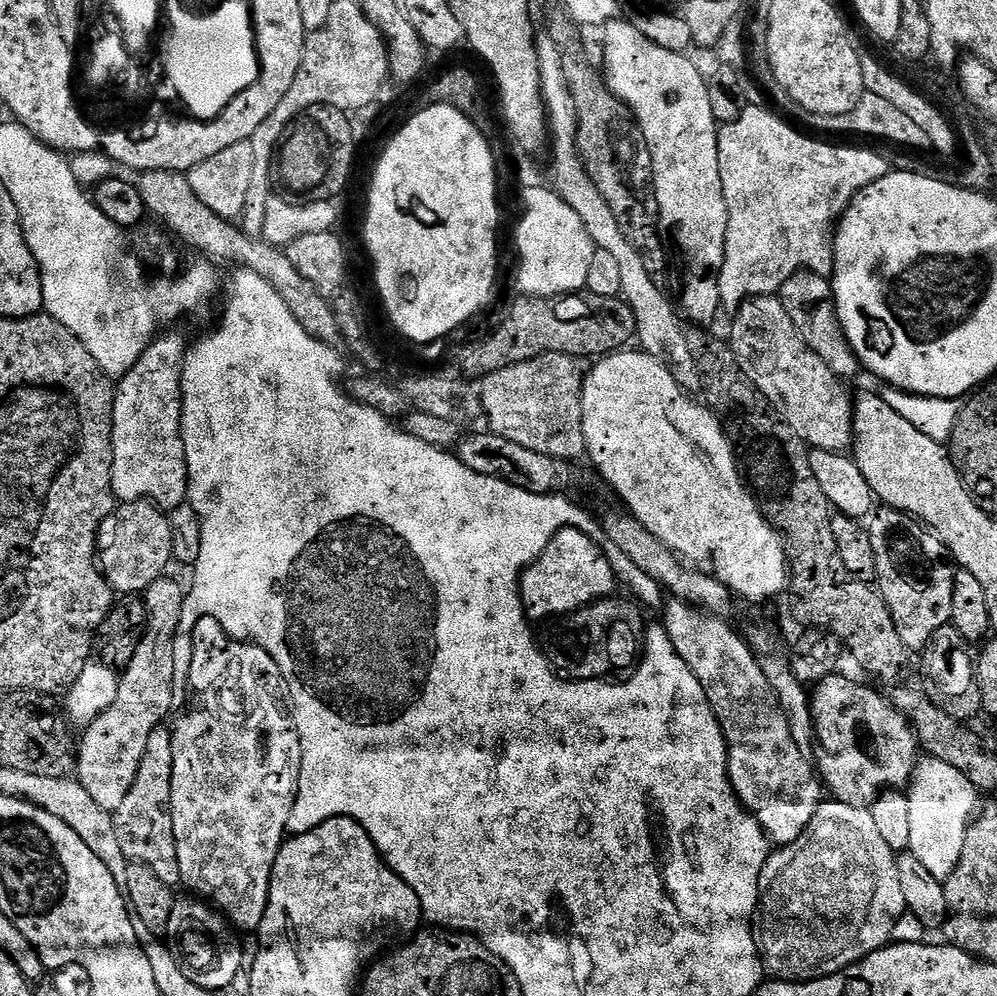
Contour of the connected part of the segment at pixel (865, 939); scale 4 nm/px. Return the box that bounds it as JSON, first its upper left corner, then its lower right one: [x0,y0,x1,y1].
[754,799,906,980]

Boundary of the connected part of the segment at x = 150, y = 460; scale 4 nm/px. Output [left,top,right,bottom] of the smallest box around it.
[112,333,189,510]

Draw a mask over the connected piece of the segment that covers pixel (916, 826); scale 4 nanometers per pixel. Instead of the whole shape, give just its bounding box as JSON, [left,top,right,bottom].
[906,755,981,881]

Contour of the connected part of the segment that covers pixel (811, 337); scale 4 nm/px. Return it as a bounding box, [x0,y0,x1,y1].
[778,272,862,381]

